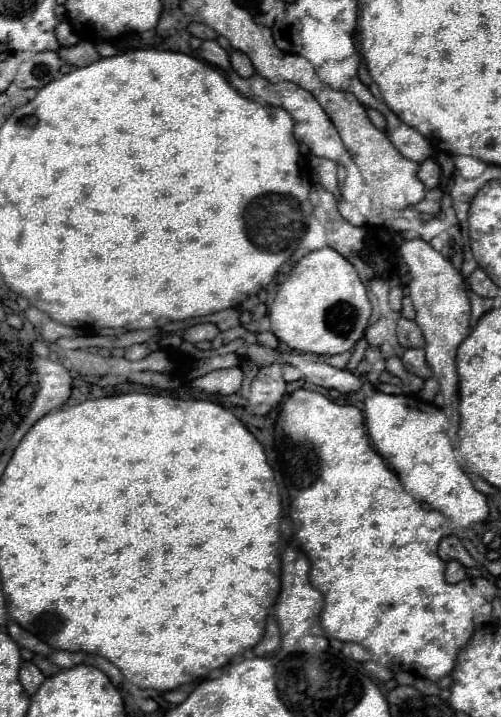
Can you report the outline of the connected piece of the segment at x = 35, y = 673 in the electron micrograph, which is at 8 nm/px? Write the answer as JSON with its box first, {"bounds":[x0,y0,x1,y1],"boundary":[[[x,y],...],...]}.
{"bounds":[19,661,45,695],"boundary":[[[25,661],[25,663],[21,665],[19,681],[21,681],[21,685],[25,687],[25,691],[27,691],[29,695],[33,695],[33,693],[37,691],[37,687],[43,683],[43,679],[45,679],[45,675],[43,675],[33,663]]]}

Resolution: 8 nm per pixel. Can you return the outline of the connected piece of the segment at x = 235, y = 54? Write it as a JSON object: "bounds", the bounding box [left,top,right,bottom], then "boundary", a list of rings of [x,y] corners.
{"bounds":[229,51,253,77],"boundary":[[[231,51],[229,61],[231,61],[231,67],[233,67],[233,71],[235,71],[237,75],[241,75],[241,77],[251,77],[251,75],[253,75],[253,65],[251,65],[251,61],[247,59],[245,53],[241,53],[241,51]]]}

